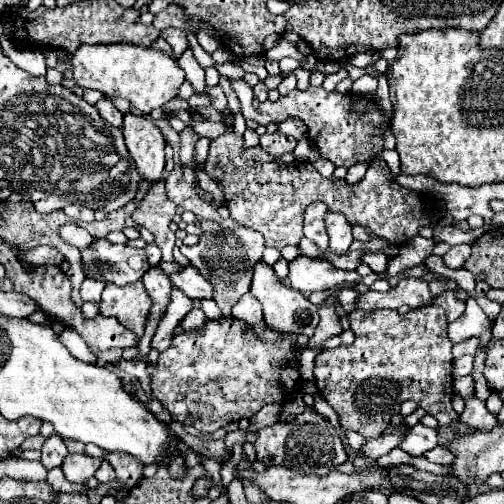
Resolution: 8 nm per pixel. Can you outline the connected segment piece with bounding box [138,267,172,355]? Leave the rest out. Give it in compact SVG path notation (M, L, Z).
M150 267L148 273L144 273L142 277L142 283L152 299L152 307L150 307L150 313L148 313L148 319L146 319L146 329L144 329L144 335L138 343L138 349L140 353L148 355L150 351L150 339L152 335L156 333L156 327L170 303L170 291L172 291L172 283L168 283L168 277L164 275L164 271L160 267Z

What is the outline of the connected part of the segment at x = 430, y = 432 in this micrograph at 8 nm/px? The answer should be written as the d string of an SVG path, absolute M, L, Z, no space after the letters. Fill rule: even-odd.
M418 423L418 425L414 425L408 431L408 435L404 437L404 441L402 441L400 447L408 455L418 457L418 455L424 455L428 449L434 449L436 445L438 445L438 433L436 433L436 429L430 429L426 425Z

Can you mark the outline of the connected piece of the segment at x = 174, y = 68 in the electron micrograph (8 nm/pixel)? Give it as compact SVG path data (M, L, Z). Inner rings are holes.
M84 45L72 55L74 79L82 89L96 89L104 95L124 97L132 103L132 107L140 109L148 115L156 107L164 107L170 99L176 97L180 85L184 83L184 71L178 67L176 59L140 45Z

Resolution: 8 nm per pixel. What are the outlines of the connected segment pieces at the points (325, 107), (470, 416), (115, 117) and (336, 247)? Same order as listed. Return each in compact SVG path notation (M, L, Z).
M243 79L231 80L236 92L242 114L246 119L254 119L260 125L268 123L282 123L290 117L302 119L308 127L310 141L318 147L320 155L330 159L336 167L352 167L354 163L372 163L380 151L384 151L384 133L390 127L390 117L386 117L384 109L380 111L378 103L372 97L358 97L358 95L342 95L338 91L324 91L322 87L308 87L306 91L290 91L288 95L280 97L276 103L264 101L258 109L252 107L253 88Z
M476 395L464 399L466 407L460 413L460 421L466 423L470 429L488 429L498 425L498 417L486 409L486 403Z
M102 97L102 99L96 103L96 107L98 107L98 111L100 111L102 119L106 119L106 121L108 121L110 125L114 125L114 127L122 127L124 115L114 107L114 103L112 103L110 99Z
M328 213L326 215L326 227L330 235L330 251L334 255L348 255L348 247L352 245L352 227L340 213Z

